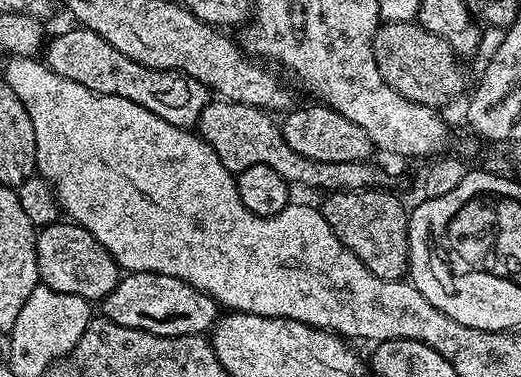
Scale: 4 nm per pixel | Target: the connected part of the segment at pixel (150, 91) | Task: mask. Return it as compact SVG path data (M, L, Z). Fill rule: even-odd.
M80 26L59 33L50 44L48 41L43 48L43 60L55 74L79 82L79 86L87 86L87 90L96 96L118 95L139 102L139 106L151 110L151 114L159 114L159 118L186 130L196 125L201 111L211 99L211 89L187 73L148 68L139 62L131 62L131 58L119 54L111 42Z

